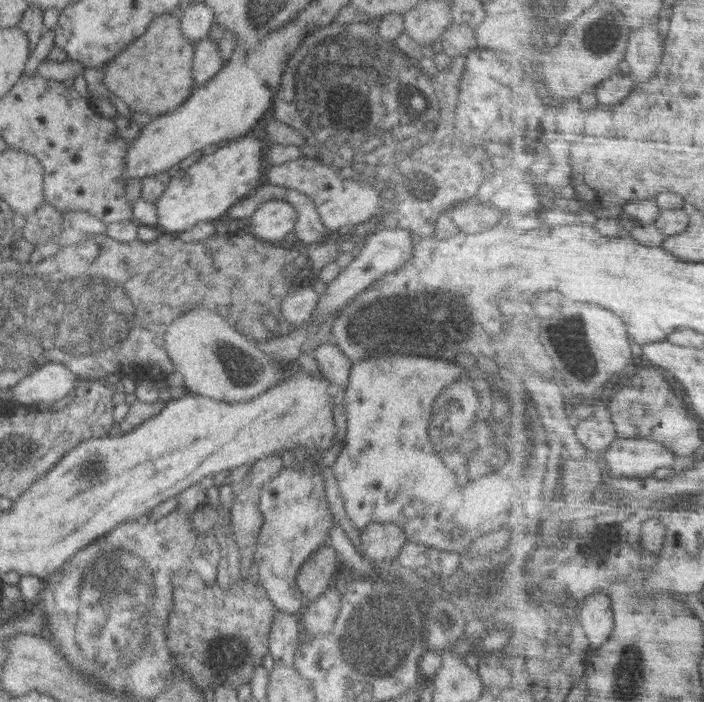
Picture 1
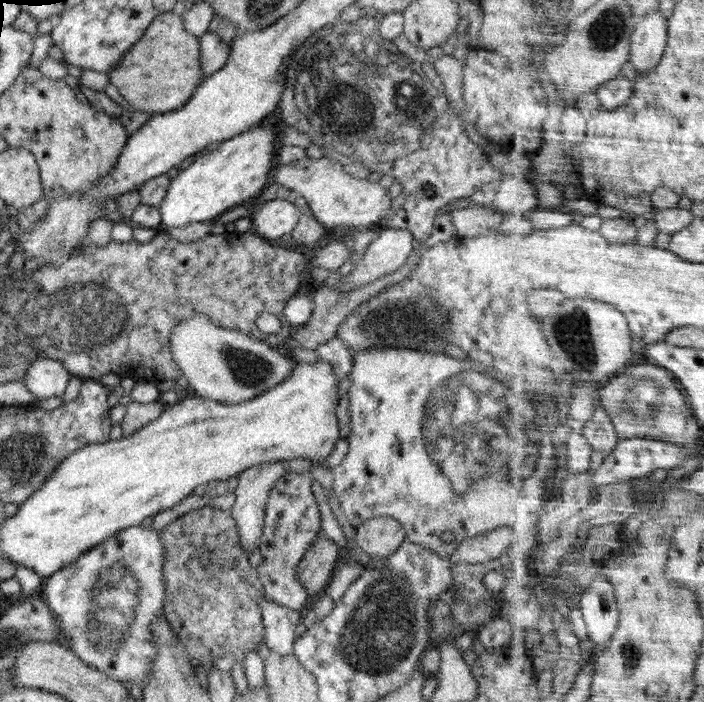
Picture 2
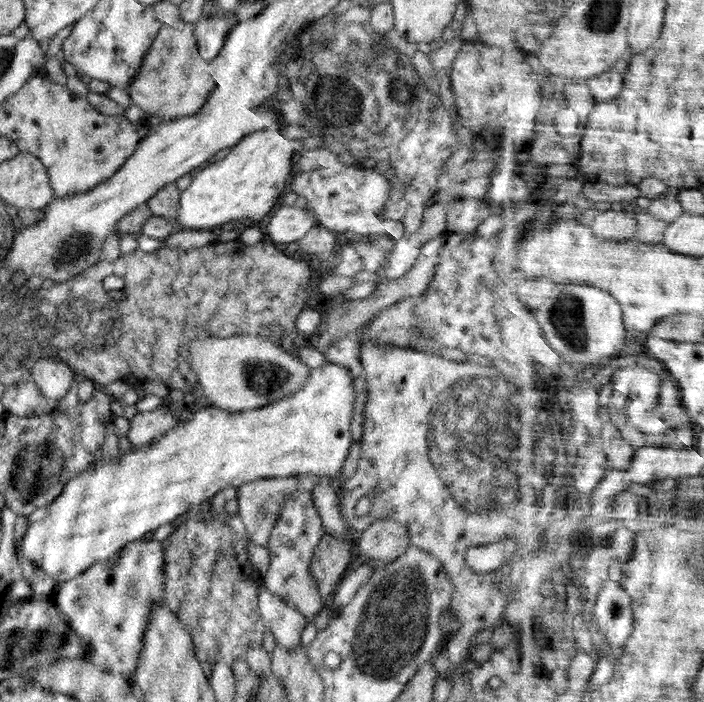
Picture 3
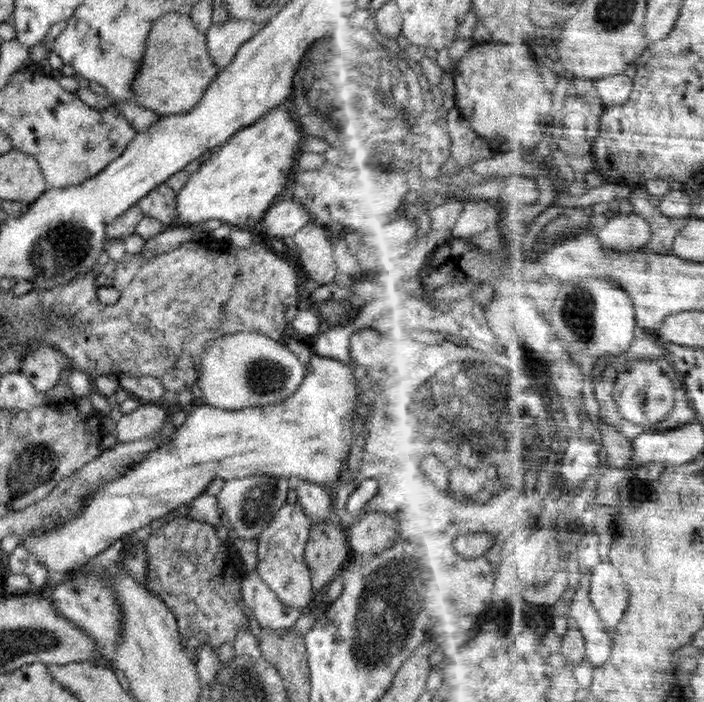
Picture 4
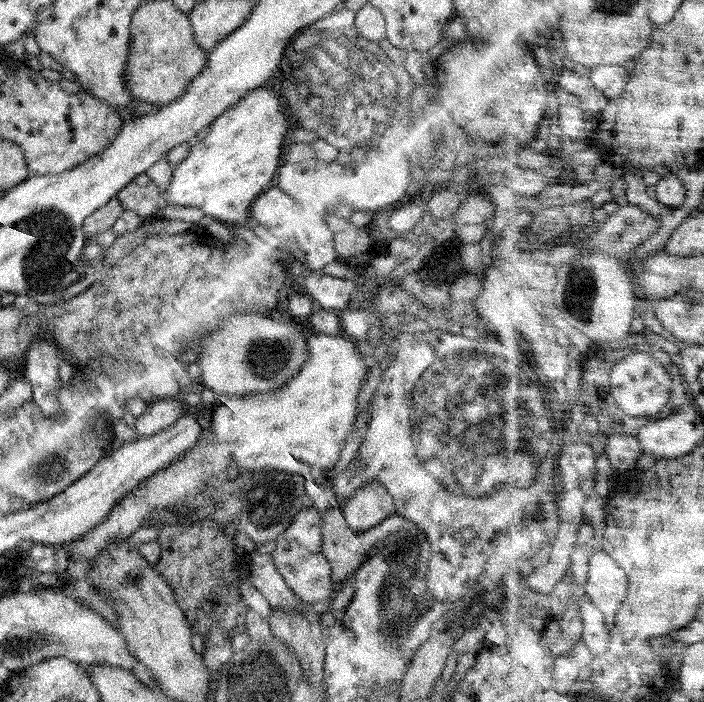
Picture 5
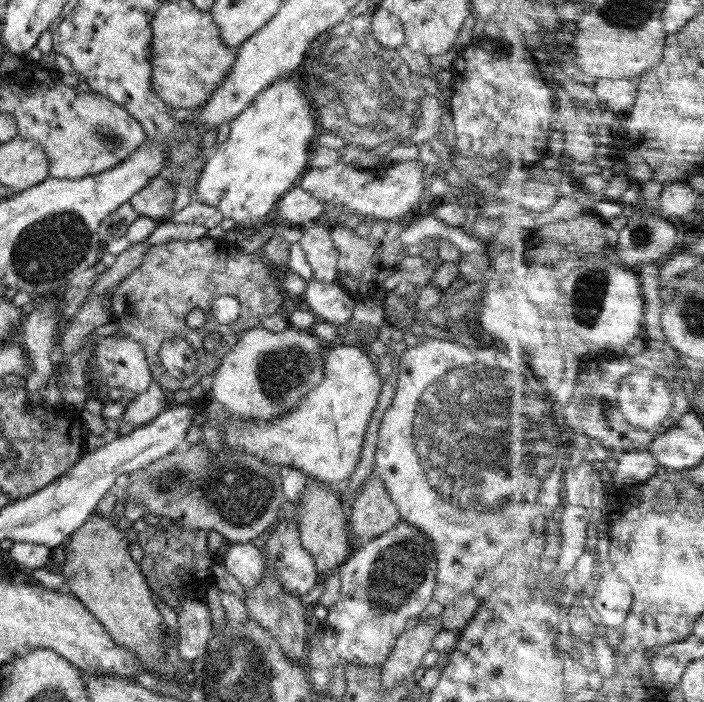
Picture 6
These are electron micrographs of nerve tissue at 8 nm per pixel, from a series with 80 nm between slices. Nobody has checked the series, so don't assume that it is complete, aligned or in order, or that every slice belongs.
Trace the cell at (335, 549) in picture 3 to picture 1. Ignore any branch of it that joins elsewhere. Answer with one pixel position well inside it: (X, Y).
(313, 578)

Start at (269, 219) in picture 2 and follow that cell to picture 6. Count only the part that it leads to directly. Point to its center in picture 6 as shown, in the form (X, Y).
(298, 208)

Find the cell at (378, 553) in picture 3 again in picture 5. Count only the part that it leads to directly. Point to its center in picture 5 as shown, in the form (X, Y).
(371, 505)

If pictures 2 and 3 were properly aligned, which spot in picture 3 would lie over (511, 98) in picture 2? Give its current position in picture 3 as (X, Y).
(502, 90)

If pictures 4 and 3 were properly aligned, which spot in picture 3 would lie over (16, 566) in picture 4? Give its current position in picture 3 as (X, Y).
(24, 568)

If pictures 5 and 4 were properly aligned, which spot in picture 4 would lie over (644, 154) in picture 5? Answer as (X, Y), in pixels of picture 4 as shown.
(648, 162)

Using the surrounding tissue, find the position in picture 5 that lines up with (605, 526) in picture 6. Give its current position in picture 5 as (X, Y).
(600, 512)

